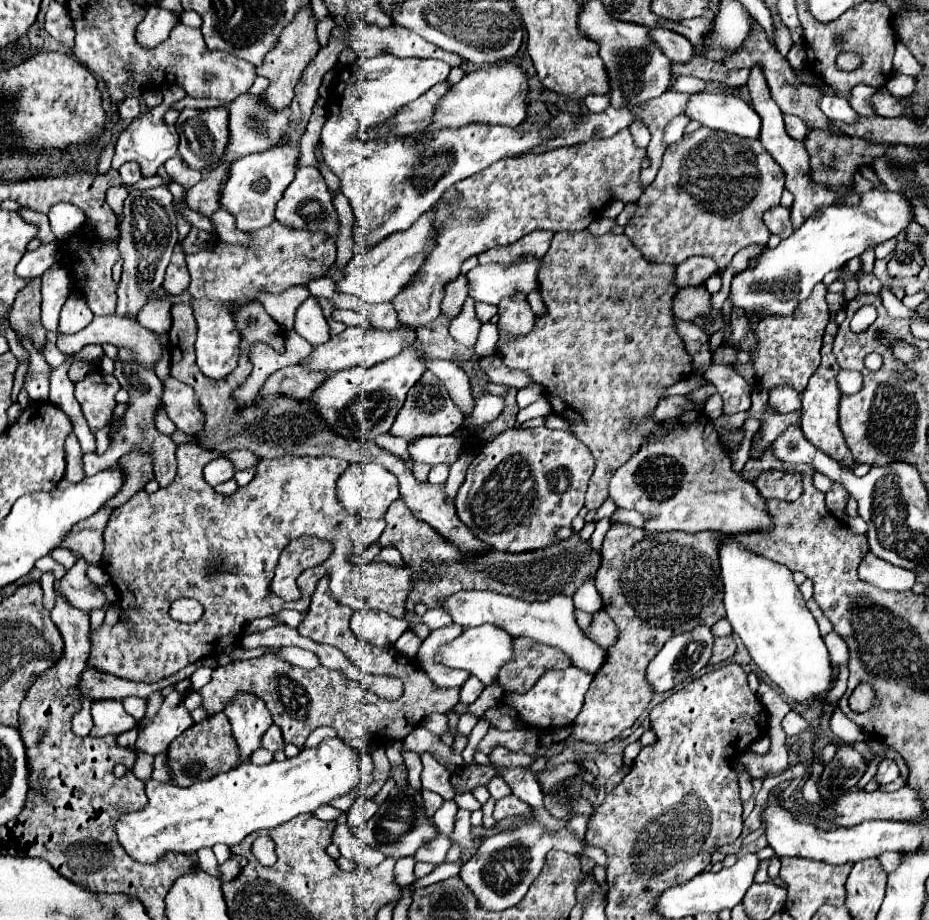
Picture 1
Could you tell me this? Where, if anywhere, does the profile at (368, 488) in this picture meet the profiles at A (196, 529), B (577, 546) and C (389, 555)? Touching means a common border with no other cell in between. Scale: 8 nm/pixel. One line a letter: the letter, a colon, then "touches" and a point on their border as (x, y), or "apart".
A: touches (336, 486)
B: touches (389, 505)
C: apart

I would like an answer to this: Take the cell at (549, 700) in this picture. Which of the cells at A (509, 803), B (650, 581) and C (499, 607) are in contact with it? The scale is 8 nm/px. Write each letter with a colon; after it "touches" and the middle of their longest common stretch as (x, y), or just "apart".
A: apart
B: touches (584, 699)
C: touches (582, 669)

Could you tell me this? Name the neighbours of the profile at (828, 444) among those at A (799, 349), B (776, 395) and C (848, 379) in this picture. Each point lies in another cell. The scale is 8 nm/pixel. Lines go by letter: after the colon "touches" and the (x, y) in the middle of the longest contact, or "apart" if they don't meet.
A: touches (820, 357)
B: touches (800, 400)
C: touches (837, 383)

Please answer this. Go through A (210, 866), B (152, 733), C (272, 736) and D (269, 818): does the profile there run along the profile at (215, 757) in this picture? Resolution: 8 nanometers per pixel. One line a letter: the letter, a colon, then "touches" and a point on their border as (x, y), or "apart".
A: apart
B: touches (179, 734)
C: apart
D: touches (206, 779)

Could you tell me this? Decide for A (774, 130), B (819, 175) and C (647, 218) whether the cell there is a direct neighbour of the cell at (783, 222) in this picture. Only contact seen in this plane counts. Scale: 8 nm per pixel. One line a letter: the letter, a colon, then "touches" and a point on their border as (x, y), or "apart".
A: touches (790, 218)
B: apart
C: touches (763, 218)

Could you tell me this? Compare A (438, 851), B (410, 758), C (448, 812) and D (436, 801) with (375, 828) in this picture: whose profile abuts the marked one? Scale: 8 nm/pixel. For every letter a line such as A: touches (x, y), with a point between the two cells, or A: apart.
A: touches (425, 844)
B: touches (413, 788)
C: touches (435, 824)
D: touches (424, 805)

